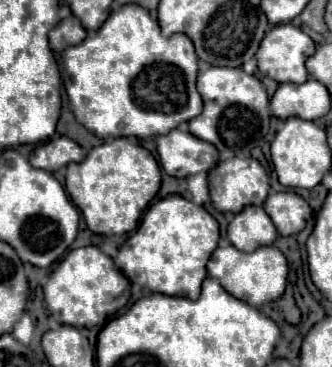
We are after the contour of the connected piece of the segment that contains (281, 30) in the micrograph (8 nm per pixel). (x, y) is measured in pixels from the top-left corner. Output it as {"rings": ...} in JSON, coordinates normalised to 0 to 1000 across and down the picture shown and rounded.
{"rings":[[[880,63],[825,71],[771,142],[777,191],[807,213],[855,223],[922,223],[922,158],[952,142],[952,120],[910,79]]]}

